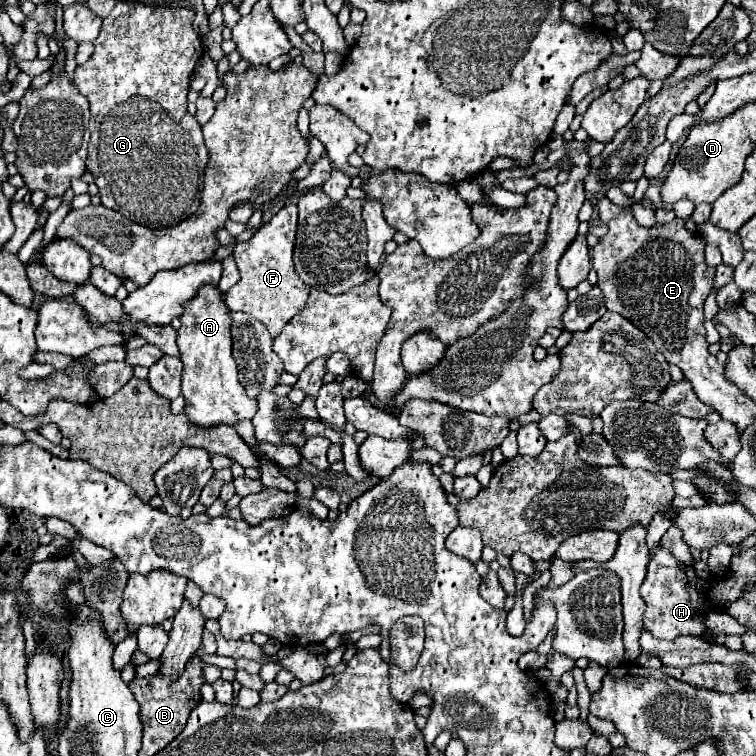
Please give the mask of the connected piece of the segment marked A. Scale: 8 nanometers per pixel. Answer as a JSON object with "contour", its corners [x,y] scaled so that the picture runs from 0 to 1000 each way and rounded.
{"contour":[[[265,378],[259,394],[243,405],[238,426],[241,431],[235,434],[235,460],[243,481],[241,521],[246,526],[243,548],[249,556],[267,566],[288,561],[310,563],[323,553],[331,556],[339,548],[339,529],[325,521],[315,503],[304,447],[307,421],[288,378]]]}

